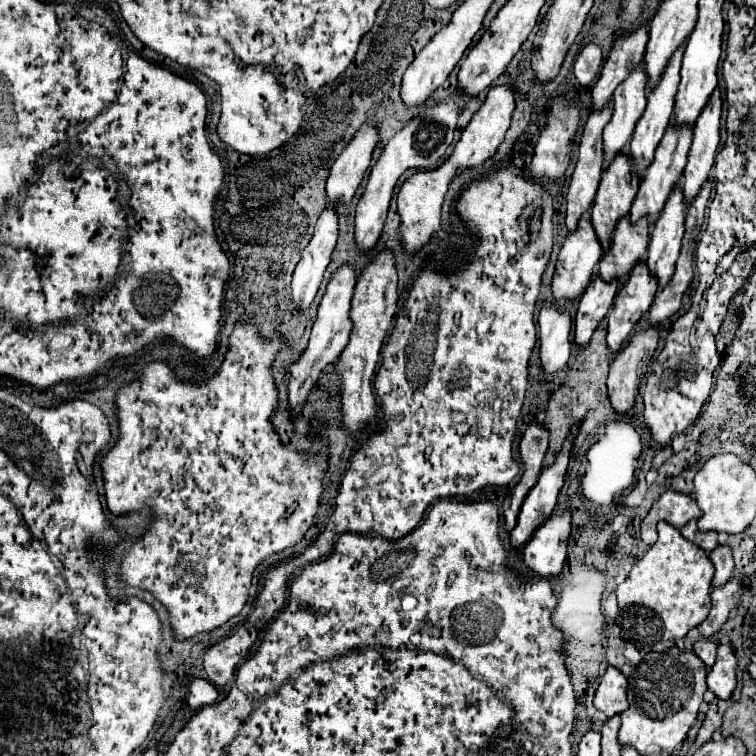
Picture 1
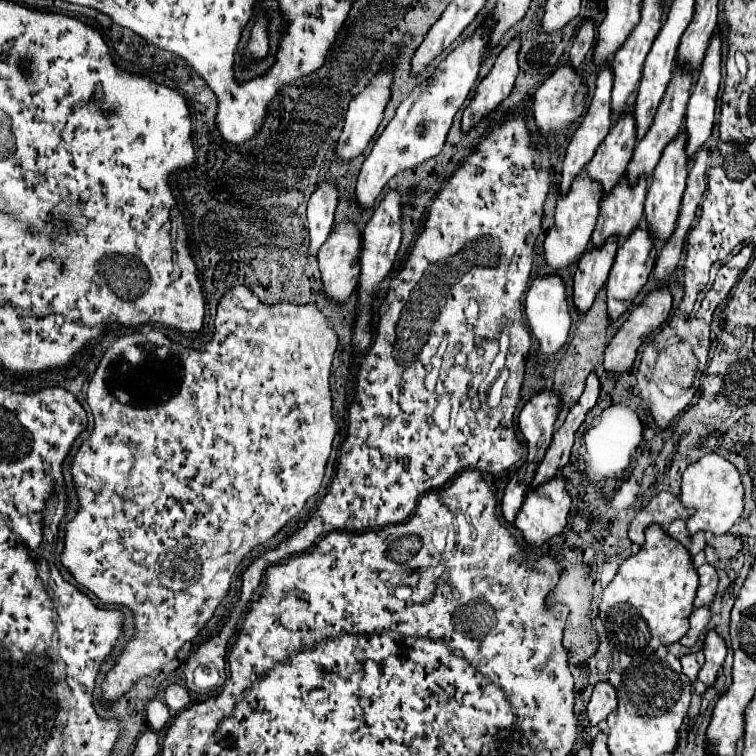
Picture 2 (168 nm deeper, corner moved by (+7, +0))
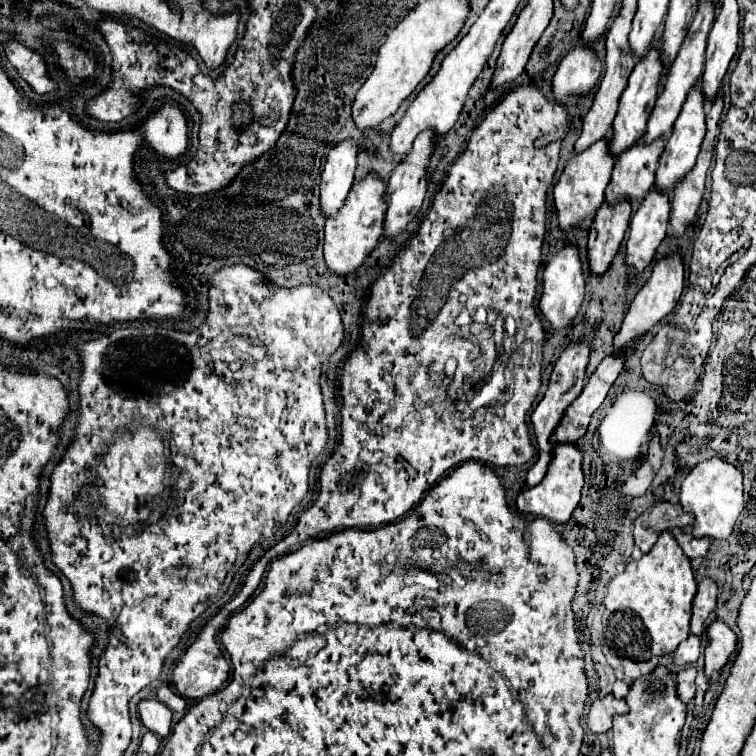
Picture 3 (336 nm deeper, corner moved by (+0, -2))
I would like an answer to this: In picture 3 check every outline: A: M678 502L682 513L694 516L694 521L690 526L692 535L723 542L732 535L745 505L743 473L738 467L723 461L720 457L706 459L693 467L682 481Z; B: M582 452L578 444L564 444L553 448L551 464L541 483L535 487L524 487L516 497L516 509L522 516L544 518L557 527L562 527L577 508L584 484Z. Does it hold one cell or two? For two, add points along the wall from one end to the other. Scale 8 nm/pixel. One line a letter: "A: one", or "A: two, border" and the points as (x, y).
A: one
B: one

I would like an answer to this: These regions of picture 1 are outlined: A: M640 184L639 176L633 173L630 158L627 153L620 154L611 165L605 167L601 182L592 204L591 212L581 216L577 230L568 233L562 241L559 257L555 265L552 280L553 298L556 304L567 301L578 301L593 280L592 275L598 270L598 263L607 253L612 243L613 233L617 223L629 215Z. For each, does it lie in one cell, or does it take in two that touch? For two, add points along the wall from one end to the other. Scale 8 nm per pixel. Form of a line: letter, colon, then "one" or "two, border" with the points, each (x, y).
A: two, border (590, 212), (590, 223), (601, 247), (602, 255)

